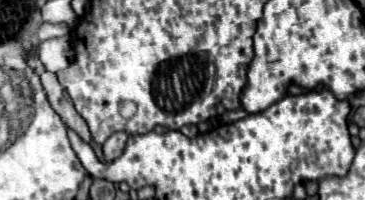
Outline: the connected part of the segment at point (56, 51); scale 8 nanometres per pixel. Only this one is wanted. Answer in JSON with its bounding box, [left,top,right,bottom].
[40,38,74,72]

